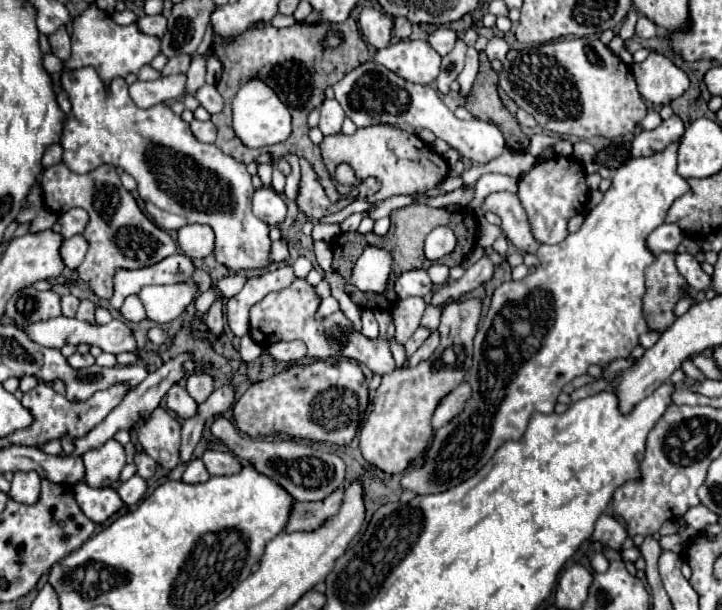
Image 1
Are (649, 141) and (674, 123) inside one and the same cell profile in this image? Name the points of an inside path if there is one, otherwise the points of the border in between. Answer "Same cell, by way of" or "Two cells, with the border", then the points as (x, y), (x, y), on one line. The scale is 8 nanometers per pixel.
Same cell, by way of (667, 135)

